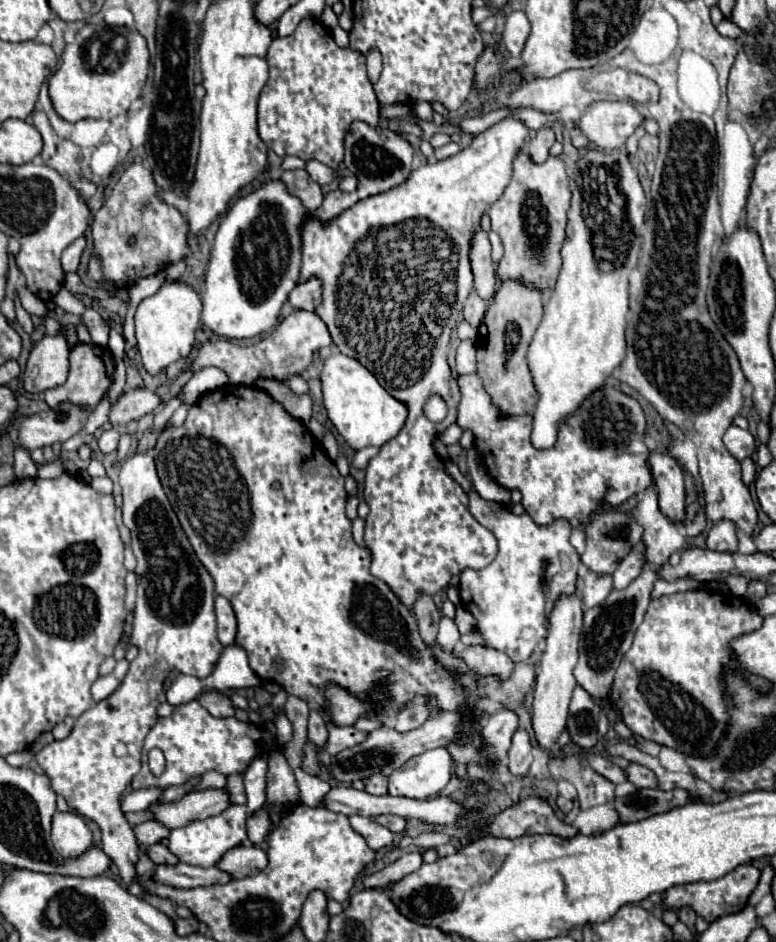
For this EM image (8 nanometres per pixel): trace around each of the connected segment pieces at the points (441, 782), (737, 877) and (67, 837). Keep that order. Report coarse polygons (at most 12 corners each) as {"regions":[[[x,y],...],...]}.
{"regions":[[[446,748],[390,774],[390,796],[426,800],[452,778]],[[742,864],[712,882],[674,886],[666,908],[690,906],[706,922],[742,910],[760,870]],[[76,812],[52,818],[54,850],[80,858],[92,848],[92,832]]]}

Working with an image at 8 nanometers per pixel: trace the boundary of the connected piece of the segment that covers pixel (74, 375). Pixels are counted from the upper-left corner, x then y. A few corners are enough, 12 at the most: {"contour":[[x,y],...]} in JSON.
{"contour":[[78,342],[68,380],[46,390],[50,408],[66,400],[94,408],[114,378],[110,348]]}

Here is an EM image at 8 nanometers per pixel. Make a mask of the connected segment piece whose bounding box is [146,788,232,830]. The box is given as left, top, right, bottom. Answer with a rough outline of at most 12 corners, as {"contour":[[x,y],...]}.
{"contour":[[226,788],[192,790],[146,812],[168,830],[224,812]]}

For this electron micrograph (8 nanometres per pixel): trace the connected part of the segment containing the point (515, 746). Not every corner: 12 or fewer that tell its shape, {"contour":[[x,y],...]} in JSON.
{"contour":[[516,730],[508,750],[510,774],[528,774],[532,744],[526,730]]}

